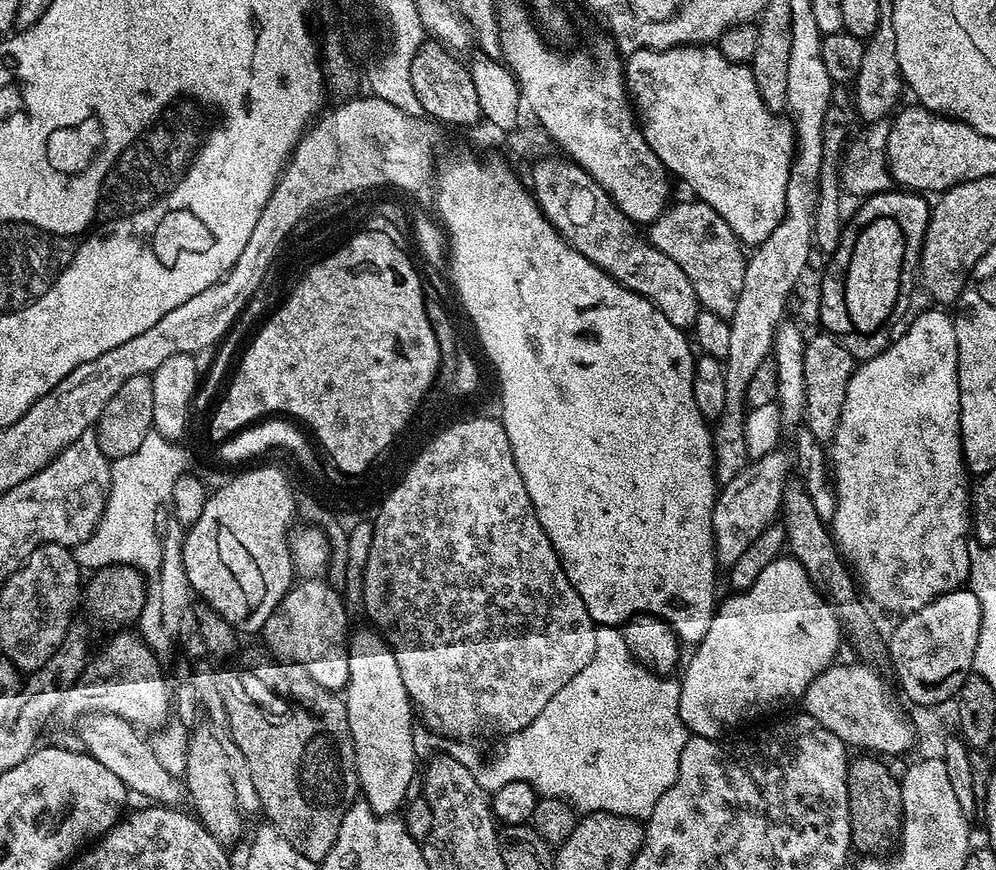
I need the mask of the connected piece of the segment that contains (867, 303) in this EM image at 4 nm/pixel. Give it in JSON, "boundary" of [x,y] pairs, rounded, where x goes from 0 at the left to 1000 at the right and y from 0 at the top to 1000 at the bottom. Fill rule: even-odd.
{"boundary":[[[878,251],[861,269],[857,287],[853,292],[849,315],[849,356],[860,382],[882,382],[896,363],[900,344],[904,340],[904,316],[910,305],[910,272],[903,253]]]}

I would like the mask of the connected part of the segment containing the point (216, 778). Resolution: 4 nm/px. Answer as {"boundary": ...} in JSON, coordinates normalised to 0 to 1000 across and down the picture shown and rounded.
{"boundary":[[[201,830],[189,843],[189,861],[183,901],[187,917],[193,922],[195,938],[201,947],[224,972],[237,970],[245,961],[246,934],[241,932],[239,917],[235,913],[234,900],[230,893],[229,872],[218,852],[215,840],[208,830]]]}

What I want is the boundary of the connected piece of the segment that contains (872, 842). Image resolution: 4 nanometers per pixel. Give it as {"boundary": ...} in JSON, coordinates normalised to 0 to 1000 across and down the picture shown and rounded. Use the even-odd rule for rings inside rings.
{"boundary":[[[859,867],[851,875],[853,959],[856,976],[860,980],[867,979],[863,982],[891,980],[903,967],[908,948],[904,897],[901,889],[899,892],[887,876],[887,872],[876,867]]]}

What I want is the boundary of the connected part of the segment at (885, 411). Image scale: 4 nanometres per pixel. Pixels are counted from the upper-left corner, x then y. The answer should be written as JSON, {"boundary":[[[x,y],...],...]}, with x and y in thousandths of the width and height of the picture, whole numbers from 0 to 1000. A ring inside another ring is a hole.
{"boundary":[[[936,352],[933,359],[924,359],[916,368],[916,374],[905,384],[904,387],[897,390],[890,402],[886,402],[886,407],[882,407],[878,411],[868,414],[858,420],[855,433],[853,434],[853,444],[849,446],[849,462],[845,467],[845,480],[839,491],[837,503],[833,507],[833,555],[838,562],[839,580],[837,582],[836,595],[833,599],[833,610],[839,622],[840,630],[843,631],[844,639],[853,649],[862,675],[865,677],[868,686],[874,687],[880,685],[880,694],[884,699],[897,699],[903,706],[911,706],[926,701],[926,697],[930,697],[934,692],[938,692],[946,683],[957,680],[959,676],[967,676],[972,669],[972,656],[974,655],[974,556],[972,561],[972,552],[974,553],[974,544],[971,533],[968,532],[968,518],[966,517],[966,508],[964,507],[964,445],[962,444],[962,389],[960,387],[960,369],[955,362],[951,363],[951,357],[945,356],[943,353]]]}

